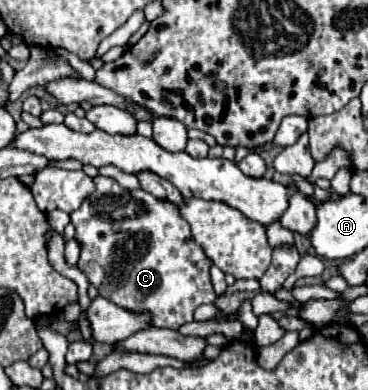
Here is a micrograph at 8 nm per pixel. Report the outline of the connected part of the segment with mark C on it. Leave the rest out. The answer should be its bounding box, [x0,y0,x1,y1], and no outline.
[71,176,217,330]

